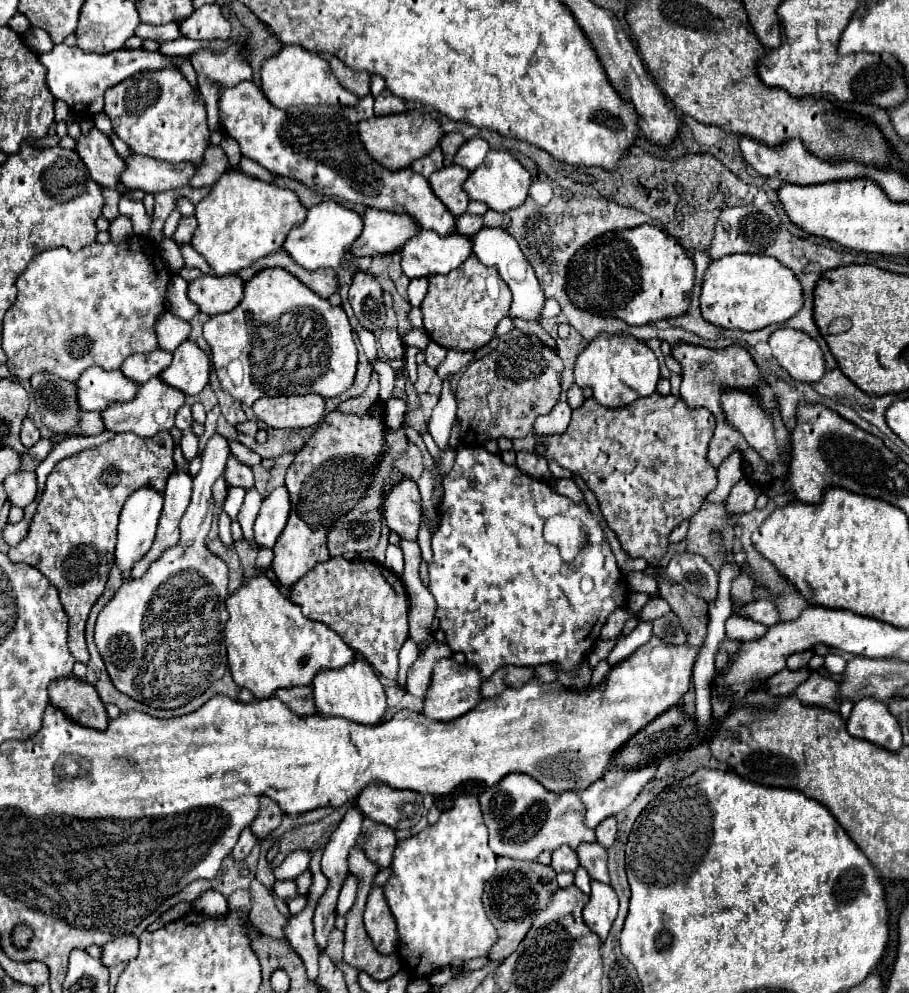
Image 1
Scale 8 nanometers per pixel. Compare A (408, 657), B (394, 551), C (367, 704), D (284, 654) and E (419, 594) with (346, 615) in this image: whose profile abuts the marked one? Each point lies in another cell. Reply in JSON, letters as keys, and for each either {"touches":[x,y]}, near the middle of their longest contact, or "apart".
{"A":{"touches":[398,660]},"B":{"touches":[391,569]},"C":{"touches":[371,666]},"D":{"touches":[326,625]},"E":{"touches":[408,605]}}

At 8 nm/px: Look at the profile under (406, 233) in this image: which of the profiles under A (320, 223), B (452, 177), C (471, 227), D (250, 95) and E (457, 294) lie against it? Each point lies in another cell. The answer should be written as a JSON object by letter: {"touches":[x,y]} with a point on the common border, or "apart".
{"A":{"touches":[360,232]},"B":"apart","C":"apart","D":{"touches":[397,214]},"E":"apart"}

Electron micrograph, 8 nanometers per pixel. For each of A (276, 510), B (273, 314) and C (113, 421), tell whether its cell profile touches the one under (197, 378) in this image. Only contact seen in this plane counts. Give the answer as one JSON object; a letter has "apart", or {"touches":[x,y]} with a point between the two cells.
{"A":"apart","B":{"touches":[210,362]},"C":{"touches":[172,386]}}

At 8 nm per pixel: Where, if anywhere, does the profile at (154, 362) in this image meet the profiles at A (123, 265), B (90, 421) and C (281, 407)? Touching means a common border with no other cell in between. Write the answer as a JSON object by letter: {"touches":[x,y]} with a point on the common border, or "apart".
{"A":{"touches":[138,354]},"B":"apart","C":"apart"}

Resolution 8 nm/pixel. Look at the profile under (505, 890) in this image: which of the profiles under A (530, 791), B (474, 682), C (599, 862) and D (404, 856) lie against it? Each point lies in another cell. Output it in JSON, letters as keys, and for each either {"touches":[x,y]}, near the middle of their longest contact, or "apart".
{"A":{"touches":[516,859]},"B":"apart","C":"apart","D":{"touches":[486,910]}}

